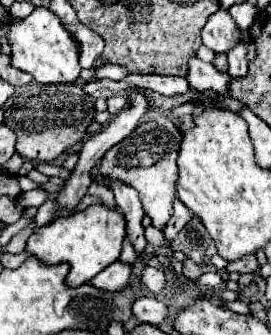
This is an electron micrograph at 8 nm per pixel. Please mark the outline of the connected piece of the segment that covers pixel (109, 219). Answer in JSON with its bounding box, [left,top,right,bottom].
[27,204,125,288]

